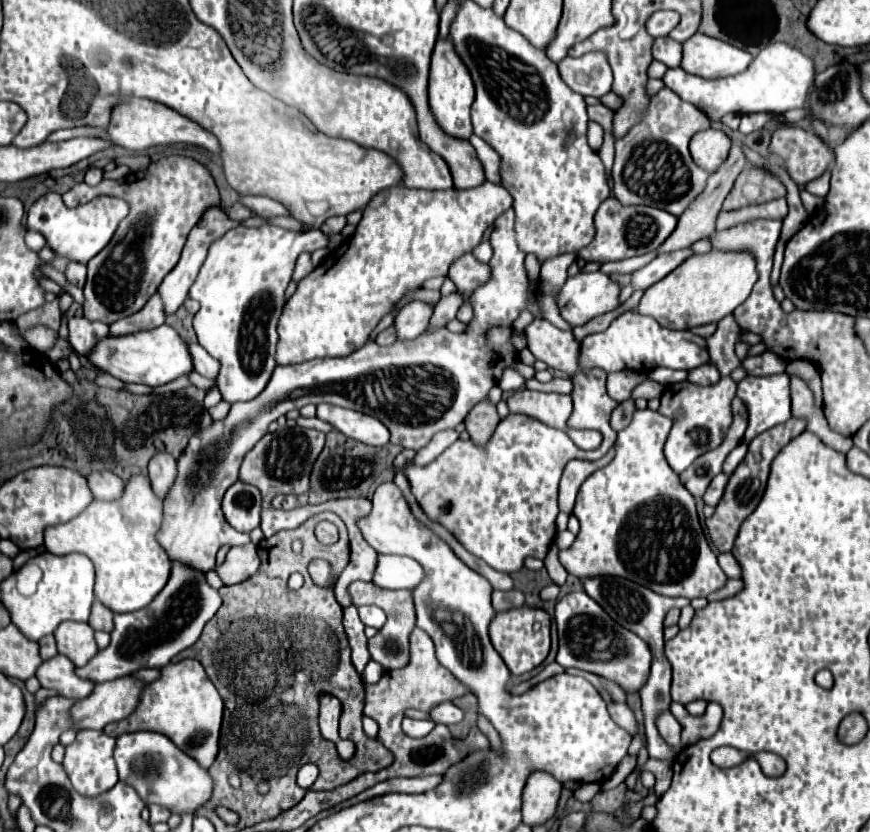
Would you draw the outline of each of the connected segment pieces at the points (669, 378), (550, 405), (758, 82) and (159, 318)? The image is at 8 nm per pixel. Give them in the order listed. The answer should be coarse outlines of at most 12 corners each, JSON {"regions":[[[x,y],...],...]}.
{"regions":[[[655,369],[647,379],[667,387],[675,381],[685,381],[685,371]],[[515,391],[511,413],[531,415],[565,430],[570,395]],[[769,43],[747,71],[703,79],[667,69],[679,97],[727,113],[803,109],[815,63]],[[153,295],[143,311],[109,327],[111,337],[123,337],[165,323],[163,303]]]}

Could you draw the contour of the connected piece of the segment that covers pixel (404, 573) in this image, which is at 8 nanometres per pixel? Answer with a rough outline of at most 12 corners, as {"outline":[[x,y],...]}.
{"outline":[[379,555],[373,583],[415,589],[423,567],[409,557]]}

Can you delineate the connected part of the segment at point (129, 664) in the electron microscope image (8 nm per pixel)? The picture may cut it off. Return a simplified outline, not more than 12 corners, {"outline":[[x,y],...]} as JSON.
{"outline":[[177,561],[147,607],[115,615],[79,677],[159,669],[199,639],[221,595]]}

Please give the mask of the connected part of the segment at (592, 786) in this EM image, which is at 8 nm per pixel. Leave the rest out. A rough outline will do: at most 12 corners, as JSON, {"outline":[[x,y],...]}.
{"outline":[[587,783],[573,793],[577,801],[593,799],[601,785]]}

